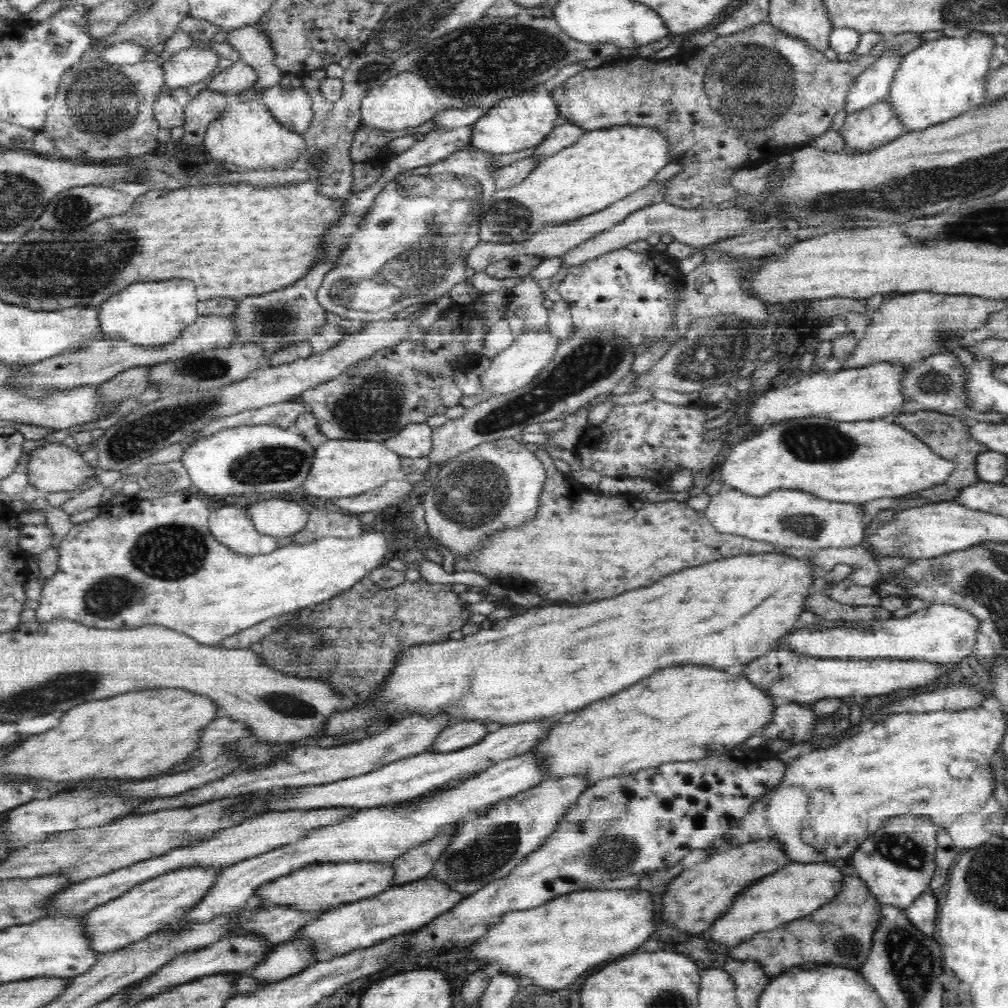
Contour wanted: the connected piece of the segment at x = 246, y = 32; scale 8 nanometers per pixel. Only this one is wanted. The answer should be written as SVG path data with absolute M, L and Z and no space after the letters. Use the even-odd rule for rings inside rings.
M254 24L230 31L227 41L238 51L240 58L259 74L258 82L254 86L254 90L258 92L258 99L265 88L281 82L282 71L274 66L274 49L270 48L270 39L266 37L266 33L262 33L258 25Z

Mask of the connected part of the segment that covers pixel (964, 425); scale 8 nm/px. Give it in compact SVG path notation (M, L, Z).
M920 408L918 411L905 412L900 414L894 423L898 426L905 427L912 434L915 434L922 442L925 442L936 454L941 455L942 458L953 459L957 463L957 468L953 470L948 481L942 485L934 485L933 488L921 490L918 493L910 493L909 498L922 498L928 502L941 503L950 502L958 496L958 493L965 488L965 486L973 485L980 481L977 478L977 458L989 450L981 442L974 440L968 434L968 427L971 422L962 421L950 414L942 414L938 411L924 410Z

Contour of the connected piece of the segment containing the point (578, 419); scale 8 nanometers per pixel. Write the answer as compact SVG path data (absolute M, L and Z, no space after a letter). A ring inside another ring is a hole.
M581 407L576 413L564 418L564 428L547 434L545 443L557 446L564 450L575 450L575 447L582 442L583 429L587 426L589 410Z

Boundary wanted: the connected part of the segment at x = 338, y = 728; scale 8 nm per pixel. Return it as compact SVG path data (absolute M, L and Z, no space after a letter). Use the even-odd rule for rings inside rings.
M786 554L734 556L670 574L654 586L630 590L616 598L568 606L568 616L566 606L530 608L526 614L496 621L492 628L480 629L462 640L449 639L406 650L402 662L394 666L394 674L389 674L389 680L377 697L368 705L356 705L356 709L348 712L334 713L325 726L325 734L341 735L366 727L378 719L384 719L387 728L400 720L400 716L421 714L430 718L443 711L453 718L454 723L479 720L502 727L562 716L581 709L637 684L654 674L656 668L660 670L672 664L702 664L724 670L728 666L748 664L779 648L781 638L799 625L805 600L811 596L808 588L814 578L816 572L812 562L800 562Z

